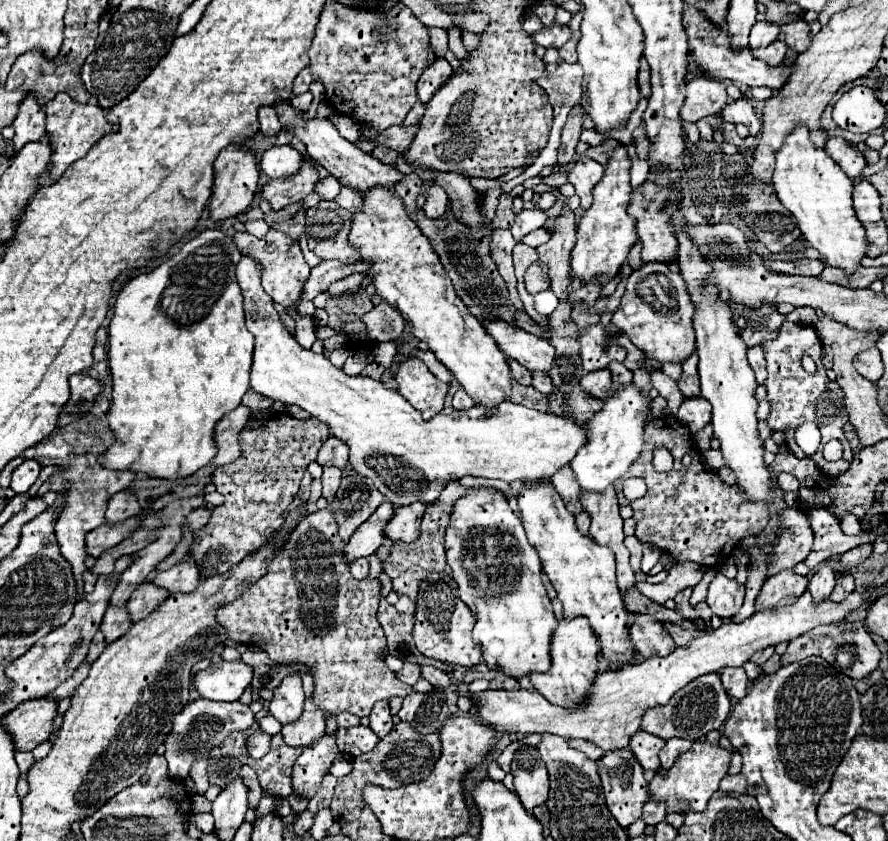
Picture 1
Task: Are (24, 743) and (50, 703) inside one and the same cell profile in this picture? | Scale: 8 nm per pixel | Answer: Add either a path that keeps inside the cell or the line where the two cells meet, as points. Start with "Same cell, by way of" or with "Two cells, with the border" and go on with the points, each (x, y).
Same cell, by way of (37, 723)

